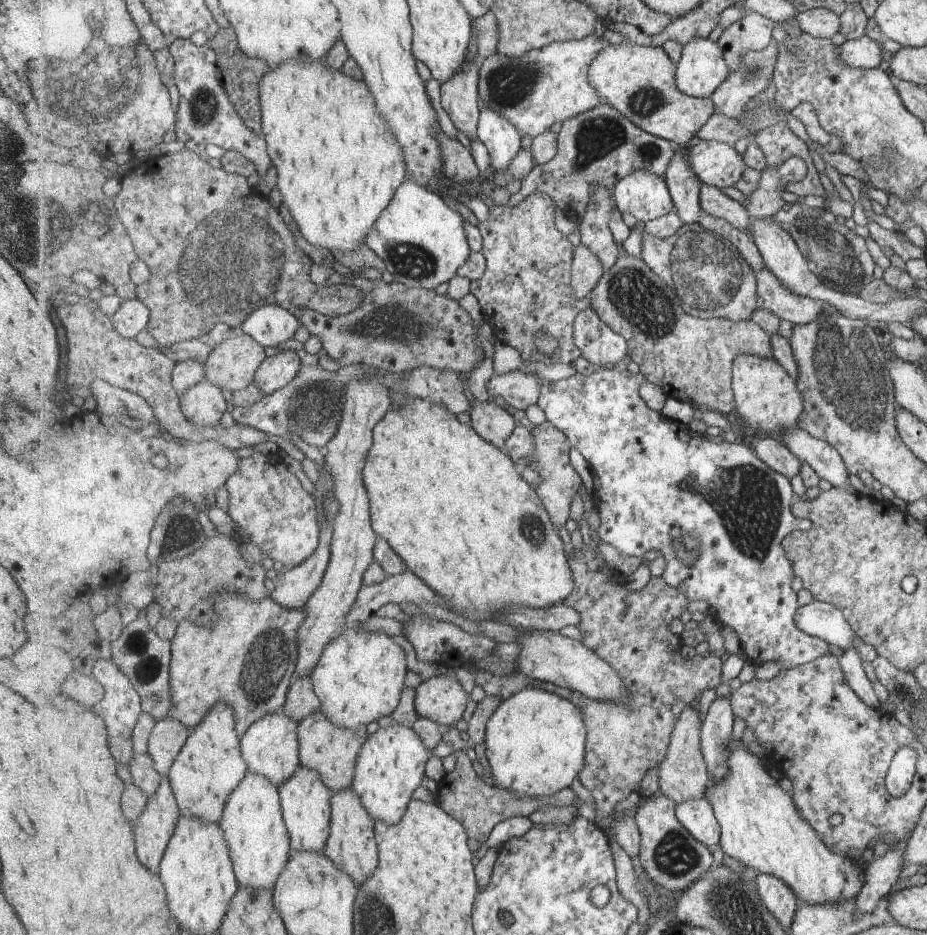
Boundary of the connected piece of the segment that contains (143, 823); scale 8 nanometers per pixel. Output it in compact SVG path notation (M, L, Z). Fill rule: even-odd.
M165 775L135 824L137 854L149 870L159 872L163 854L176 830L180 814L169 775Z

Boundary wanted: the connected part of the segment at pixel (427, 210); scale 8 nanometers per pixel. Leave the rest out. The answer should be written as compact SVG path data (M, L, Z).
M411 180L401 186L392 204L377 220L366 245L384 261L394 281L407 288L425 290L437 288L458 275L472 252L461 214L448 206L441 195Z

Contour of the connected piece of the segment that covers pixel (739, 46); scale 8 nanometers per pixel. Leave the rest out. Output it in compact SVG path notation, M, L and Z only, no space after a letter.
M747 13L722 32L717 41L724 50L729 69L735 72L749 52L761 52L773 42L775 24L768 17L757 13Z

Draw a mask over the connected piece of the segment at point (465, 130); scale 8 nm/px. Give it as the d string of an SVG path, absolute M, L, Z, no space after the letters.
M477 32L472 36L472 51L465 72L457 74L453 80L441 85L440 96L442 108L450 120L469 141L477 140L480 121L480 68L477 62L479 46Z

